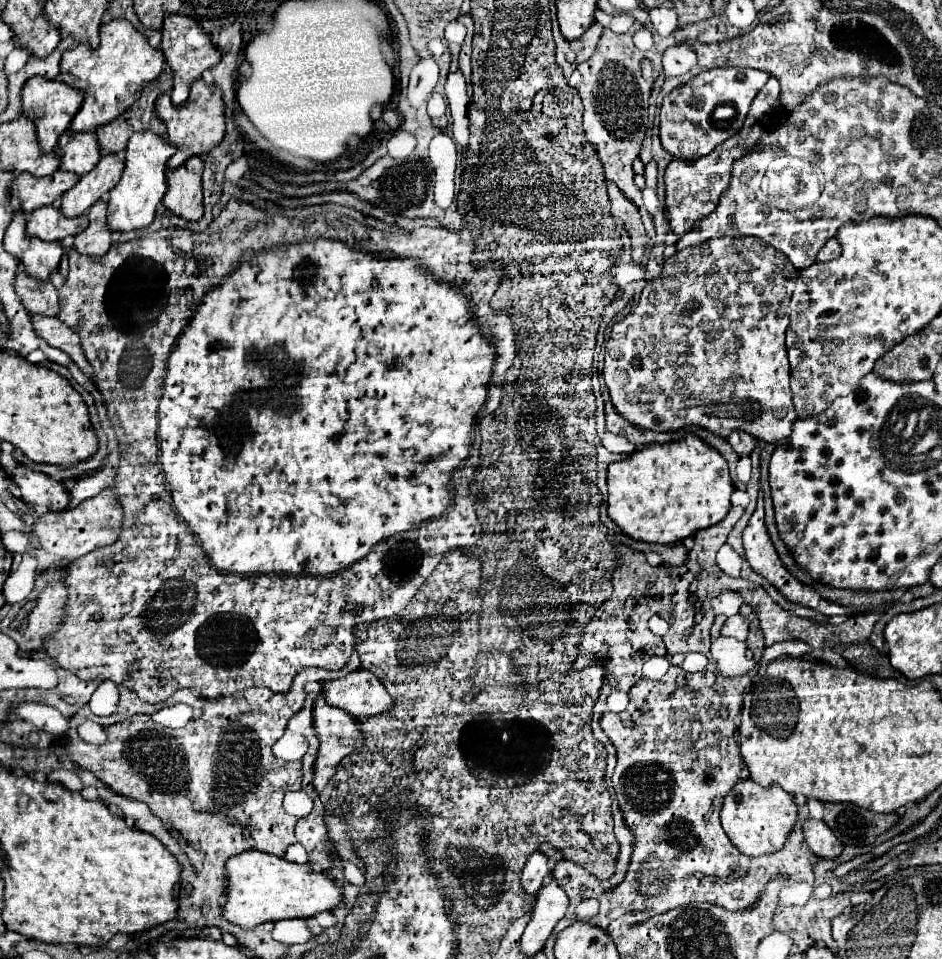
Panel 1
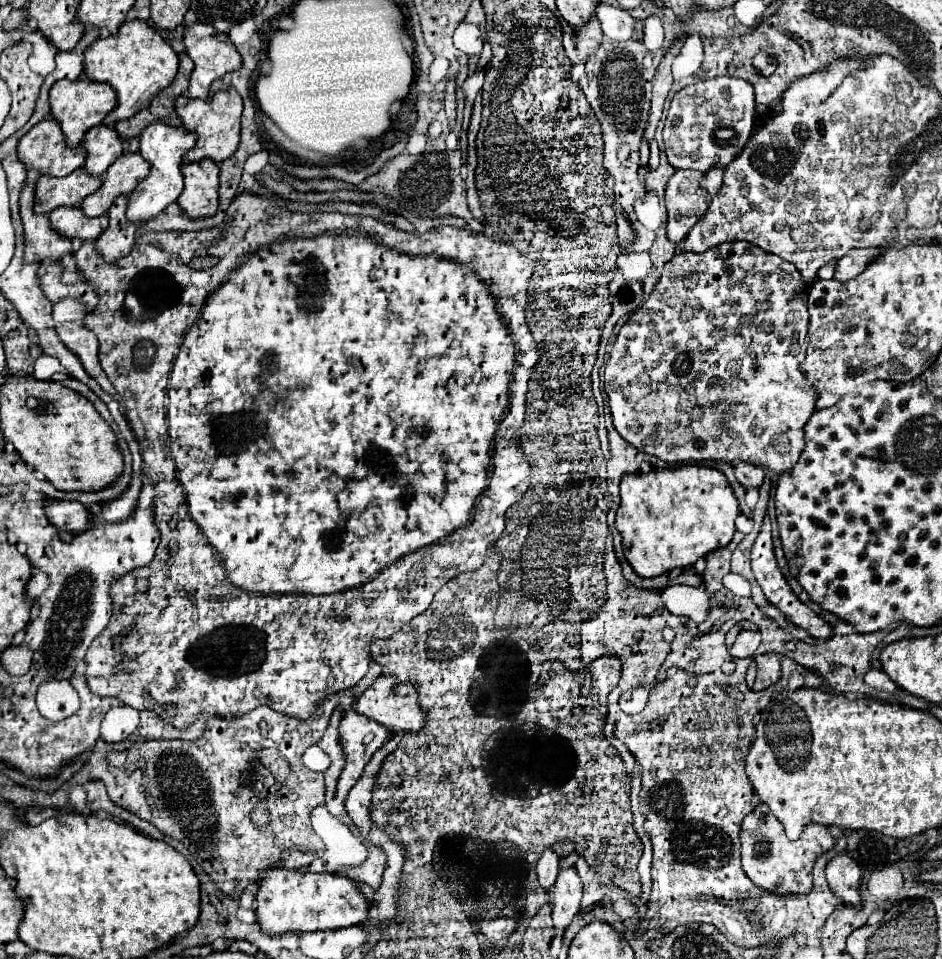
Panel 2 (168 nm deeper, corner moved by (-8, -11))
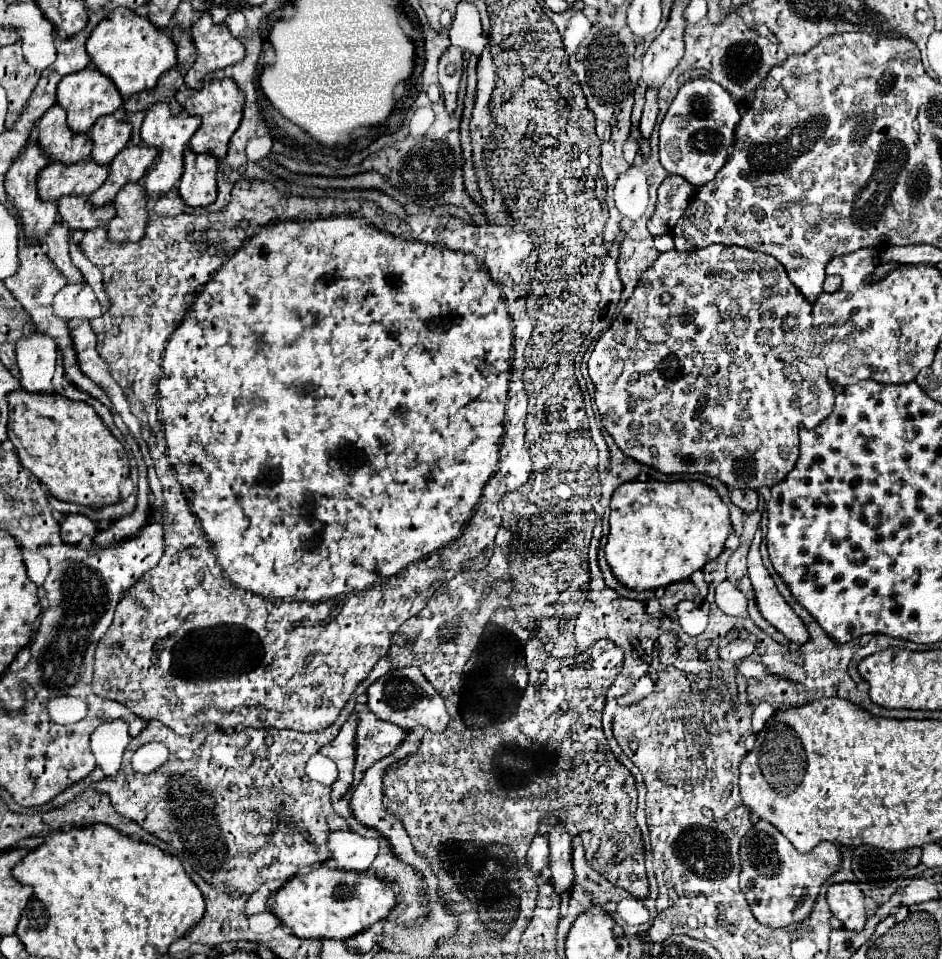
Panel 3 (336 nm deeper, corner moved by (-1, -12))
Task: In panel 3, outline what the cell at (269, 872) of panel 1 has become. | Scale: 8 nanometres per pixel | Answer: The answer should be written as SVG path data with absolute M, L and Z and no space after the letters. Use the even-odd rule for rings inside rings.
M328 866L314 868L304 876L290 878L280 890L274 892L272 912L278 920L292 930L298 938L334 938L346 940L362 928L372 926L376 920L388 916L396 906L396 894L390 886L366 872L332 870Z

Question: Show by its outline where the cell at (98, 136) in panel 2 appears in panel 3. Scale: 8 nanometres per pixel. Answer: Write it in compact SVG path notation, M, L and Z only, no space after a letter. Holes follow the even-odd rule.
M102 116L90 128L92 138L92 160L100 166L112 162L112 158L126 146L130 138L130 124L126 120L118 120L116 116Z

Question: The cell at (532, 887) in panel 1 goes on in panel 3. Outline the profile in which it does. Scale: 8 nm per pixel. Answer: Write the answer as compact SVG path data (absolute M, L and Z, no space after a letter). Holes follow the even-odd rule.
M536 834L530 848L528 848L528 854L526 854L526 864L528 868L538 876L542 874L544 868L548 868L548 838L546 836L540 836Z

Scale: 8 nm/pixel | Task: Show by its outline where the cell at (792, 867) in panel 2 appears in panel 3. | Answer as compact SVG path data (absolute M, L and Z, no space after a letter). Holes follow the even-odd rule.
M758 820L740 842L740 888L760 924L782 928L810 916L820 884L840 868L840 850L822 842L810 852L798 852L770 822Z

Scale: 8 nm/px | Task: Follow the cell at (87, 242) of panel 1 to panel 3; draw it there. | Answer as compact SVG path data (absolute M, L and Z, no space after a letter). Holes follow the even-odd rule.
M126 184L116 200L116 216L108 224L108 240L114 244L138 242L146 228L146 192L140 184Z

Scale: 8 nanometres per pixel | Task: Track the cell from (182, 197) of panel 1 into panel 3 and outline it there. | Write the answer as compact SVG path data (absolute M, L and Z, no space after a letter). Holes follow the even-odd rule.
M184 152L184 174L180 178L178 194L184 204L192 208L210 206L216 200L216 172L218 160L210 154Z

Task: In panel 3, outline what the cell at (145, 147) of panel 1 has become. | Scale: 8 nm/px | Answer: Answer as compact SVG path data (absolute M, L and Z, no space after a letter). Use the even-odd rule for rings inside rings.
M154 104L146 110L146 116L144 116L144 122L142 122L142 130L140 130L140 136L142 136L142 144L144 146L152 146L158 150L158 156L156 160L150 164L146 176L140 180L140 184L144 186L146 194L152 194L152 196L162 196L166 192L170 192L176 182L180 180L182 176L182 154L184 154L184 148L188 146L190 138L194 136L194 132L198 130L200 126L200 118L198 116L188 116L188 114L172 114L168 104Z

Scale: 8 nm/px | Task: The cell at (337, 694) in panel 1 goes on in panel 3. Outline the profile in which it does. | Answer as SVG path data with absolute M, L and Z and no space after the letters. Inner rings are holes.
M398 668L390 670L386 676L378 678L370 688L368 688L368 702L366 706L374 716L386 722L394 722L396 726L404 730L412 730L416 726L424 726L430 732L444 732L448 724L448 712L444 706L444 700L438 696L438 692L430 686L428 680L424 680L424 674L418 668ZM386 688L386 696L384 696Z

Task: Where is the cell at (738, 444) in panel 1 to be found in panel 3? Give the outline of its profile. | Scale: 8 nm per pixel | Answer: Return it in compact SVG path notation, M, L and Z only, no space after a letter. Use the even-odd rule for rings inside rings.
M734 488L734 492L730 492L730 498L746 514L756 510L756 506L758 506L758 492L738 492L738 488Z

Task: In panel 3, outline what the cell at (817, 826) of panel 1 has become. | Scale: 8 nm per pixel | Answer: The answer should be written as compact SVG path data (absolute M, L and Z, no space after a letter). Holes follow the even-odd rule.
M838 882L828 886L826 894L830 910L842 920L844 928L862 930L866 924L864 894L856 882Z

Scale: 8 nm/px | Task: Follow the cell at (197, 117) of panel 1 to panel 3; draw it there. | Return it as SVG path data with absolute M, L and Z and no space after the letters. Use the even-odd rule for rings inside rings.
M210 74L204 80L202 90L192 90L192 88L180 88L176 94L176 100L184 106L184 110L190 116L200 116L202 124L196 130L196 134L190 140L190 150L194 154L212 154L214 158L224 158L228 150L228 142L232 134L236 132L240 120L242 120L242 106L244 106L244 96L240 94L236 82L228 76L222 74Z

